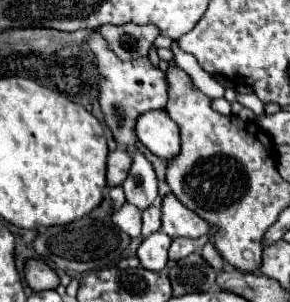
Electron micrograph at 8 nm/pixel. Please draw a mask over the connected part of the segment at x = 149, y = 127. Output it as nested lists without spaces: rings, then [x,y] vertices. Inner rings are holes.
[[[152,110],[138,118],[138,140],[158,158],[170,162],[180,152],[180,130],[164,110]]]

